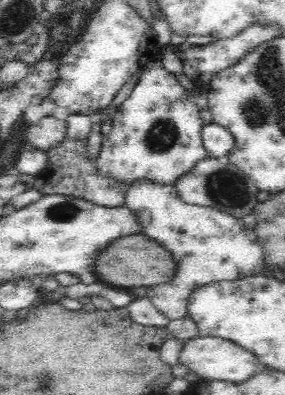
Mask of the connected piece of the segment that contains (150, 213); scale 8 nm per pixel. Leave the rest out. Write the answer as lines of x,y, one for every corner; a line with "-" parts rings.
148,181
132,184
125,195
125,206
141,225
139,233
162,246
175,261
175,270
169,280
150,286
145,295
169,320
188,316
187,305
196,288
218,281
243,280
258,275
266,267
259,239
242,218
220,208
187,204
178,196
176,186

